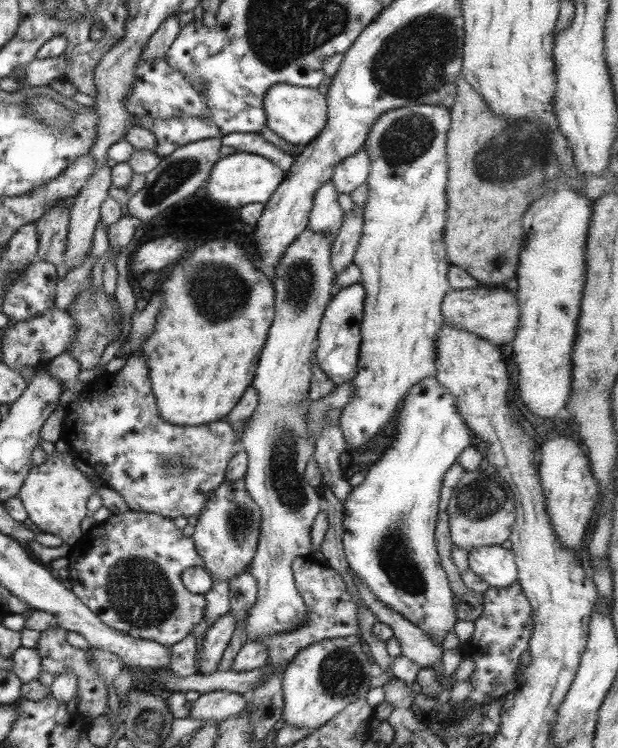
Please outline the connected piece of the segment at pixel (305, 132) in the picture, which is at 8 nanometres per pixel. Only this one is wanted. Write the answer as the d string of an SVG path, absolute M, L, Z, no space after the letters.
M277 83L267 89L262 101L265 127L289 144L307 145L326 123L326 99L317 89Z

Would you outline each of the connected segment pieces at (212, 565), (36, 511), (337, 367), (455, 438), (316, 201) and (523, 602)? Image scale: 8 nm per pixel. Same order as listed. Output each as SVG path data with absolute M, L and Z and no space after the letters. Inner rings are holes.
M242 479L233 483L227 483L226 480L221 482L207 499L204 508L196 516L197 523L190 537L203 560L202 567L212 579L229 583L242 574L253 559L259 540L260 511L244 490Z
M70 451L63 454L53 452L43 464L30 468L16 495L35 528L59 537L70 546L82 539L83 532L79 525L88 514L86 500L96 492L94 484L75 468L75 461L76 458Z
M359 283L340 288L332 295L321 317L314 356L319 369L334 385L351 381L357 372L356 362L360 344L359 324L362 320L364 296L365 291Z
M434 376L425 377L417 381L417 383L413 383L411 389L409 389L405 397L403 397L401 405L399 405L399 410L397 411L397 418L395 418L391 443L387 446L383 454L381 454L380 458L365 472L363 482L355 486L355 488L352 488L347 498L345 498L346 502L342 504L343 533L341 535L341 542L348 567L356 574L361 582L373 592L373 595L379 599L379 601L399 613L399 615L403 616L409 623L419 627L425 634L431 633L441 640L443 640L443 635L445 635L447 631L453 631L453 625L455 625L455 621L457 621L457 616L455 616L453 596L447 583L447 574L445 574L445 571L441 568L441 564L439 564L439 556L433 538L437 514L440 512L438 508L439 492L445 472L448 472L450 466L456 463L457 456L460 456L465 448L473 446L474 444L475 441L473 435L471 435L471 429L465 425L465 421L461 419L461 416L457 413L457 409L455 409L453 395L441 386L441 383L439 383Z
M327 179L315 190L307 227L319 233L329 233L332 238L343 222L343 214L337 205L337 191L331 179Z
M517 583L508 588L491 588L482 595L481 614L473 621L474 629L467 645L462 647L464 656L473 662L473 671L468 676L473 689L484 696L497 699L512 692L517 687L519 658L523 650L528 650L529 639L533 633L531 606Z

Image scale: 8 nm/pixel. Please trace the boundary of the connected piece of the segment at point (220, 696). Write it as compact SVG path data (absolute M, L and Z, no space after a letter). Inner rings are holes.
M215 690L200 694L189 709L189 719L218 722L233 719L247 707L247 697L227 691Z

